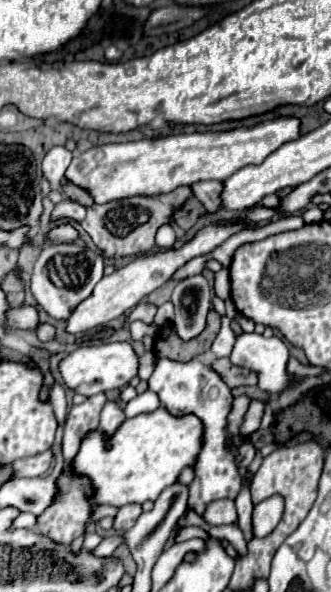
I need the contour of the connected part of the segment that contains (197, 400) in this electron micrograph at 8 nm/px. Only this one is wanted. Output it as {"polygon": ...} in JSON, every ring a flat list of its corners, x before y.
{"polygon":[[158,359,154,373,148,379,148,387,158,393,160,403,172,413,172,415,186,415,194,413,204,423,204,445,198,455,198,463,194,465,196,477,188,485,190,487,190,499,188,507,198,513,200,517,206,511,206,505,216,499,234,499,240,491,242,477,238,473,238,467,234,467,234,447,226,443,226,407,230,407,230,387,210,371,208,365,204,365,198,359,192,359,190,363,174,363,170,359]]}

